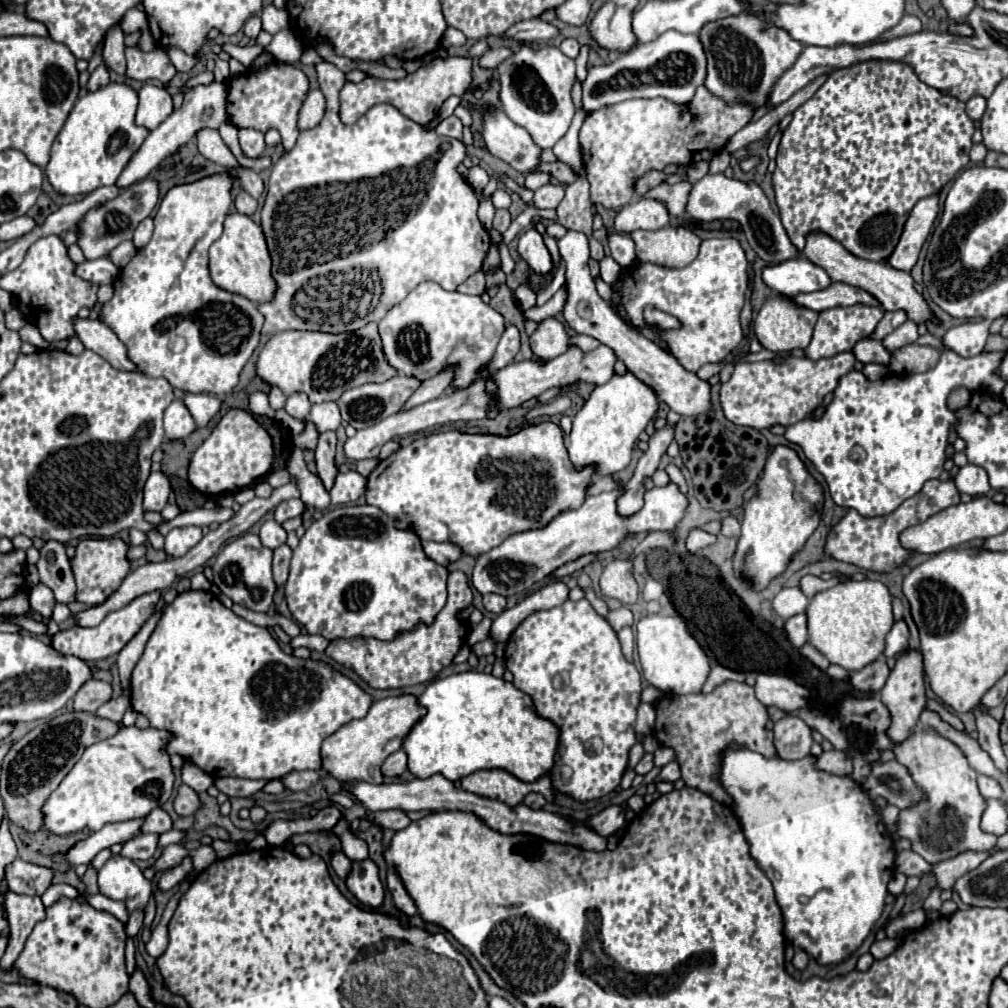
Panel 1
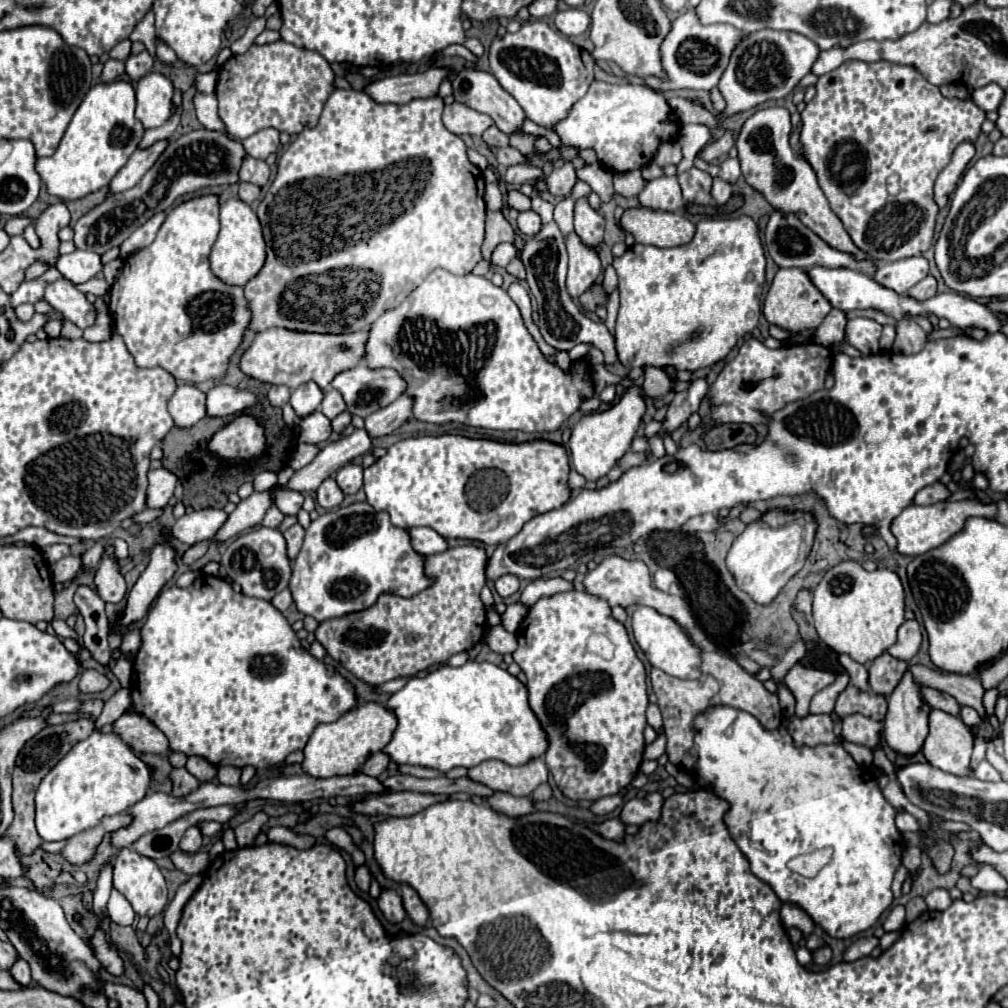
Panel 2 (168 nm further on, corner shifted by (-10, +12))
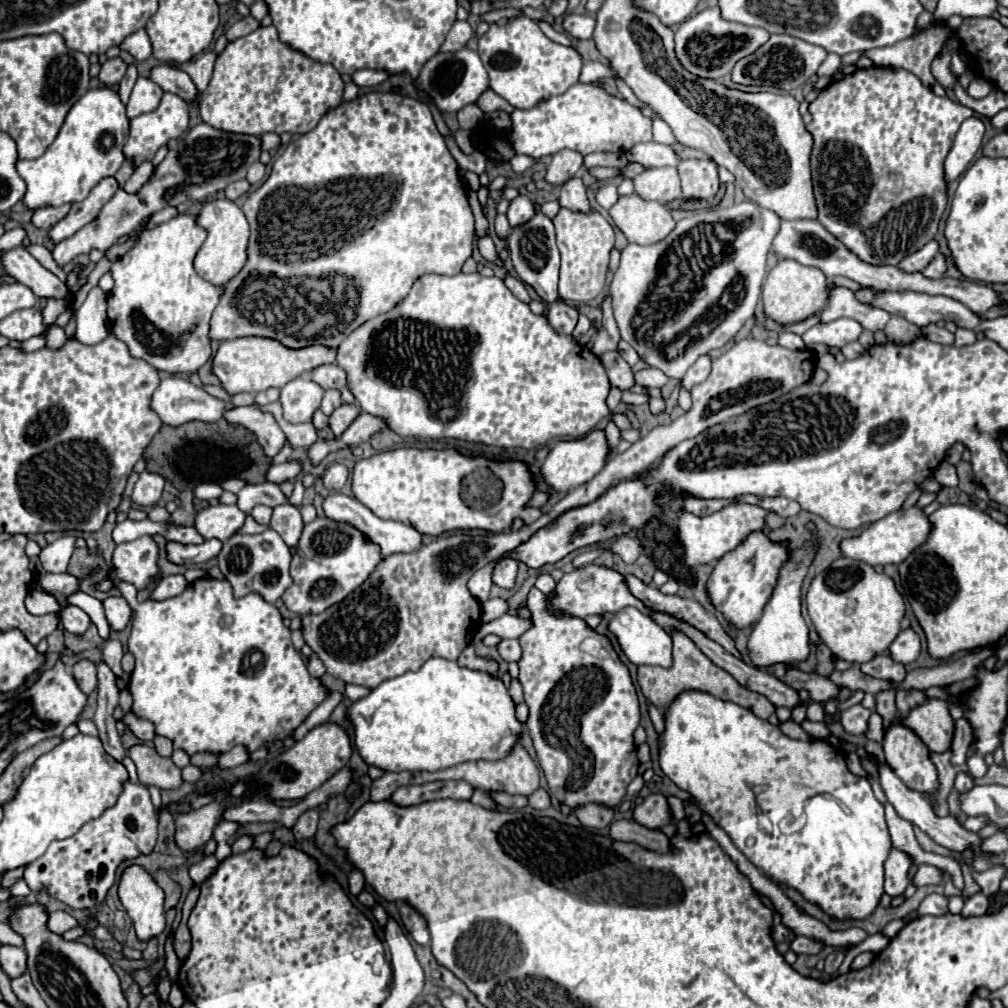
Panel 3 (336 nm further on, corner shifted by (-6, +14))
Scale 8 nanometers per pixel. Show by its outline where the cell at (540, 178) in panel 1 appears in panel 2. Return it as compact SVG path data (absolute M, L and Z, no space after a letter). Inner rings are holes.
M516 164L516 166L510 166L506 170L506 184L524 184L524 182L530 182L532 178L538 178L542 176L542 170L540 168L530 168L530 166L524 166L524 164Z

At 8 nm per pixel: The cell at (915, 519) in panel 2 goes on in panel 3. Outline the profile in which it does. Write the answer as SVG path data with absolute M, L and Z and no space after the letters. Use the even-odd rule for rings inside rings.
M912 506L908 510L898 510L898 512L892 512L888 516L884 516L882 520L870 524L858 538L848 538L840 544L842 548L842 554L844 556L850 556L854 560L862 560L870 566L884 566L884 564L900 564L908 558L908 554L912 550L916 550L918 546L922 546L928 536L932 532L932 522L928 520L928 516L924 514L922 508L918 506Z

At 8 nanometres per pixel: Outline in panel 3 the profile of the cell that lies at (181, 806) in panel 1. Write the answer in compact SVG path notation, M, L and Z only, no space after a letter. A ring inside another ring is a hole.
M134 746L128 750L128 756L134 760L142 784L152 784L160 790L172 790L182 786L182 770L170 758L158 756L154 748Z

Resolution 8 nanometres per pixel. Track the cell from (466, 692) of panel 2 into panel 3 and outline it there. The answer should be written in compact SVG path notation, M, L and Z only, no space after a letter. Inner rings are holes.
M430 658L418 672L406 672L376 686L366 698L348 708L354 724L354 744L360 756L386 772L402 770L444 770L470 760L500 760L508 756L524 734L524 724L516 718L516 704L506 684L482 670L470 670L458 662Z

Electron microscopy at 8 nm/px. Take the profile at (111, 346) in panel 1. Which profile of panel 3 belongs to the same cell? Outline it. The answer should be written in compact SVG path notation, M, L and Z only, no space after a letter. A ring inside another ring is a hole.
M18 246L2 254L4 270L20 284L26 284L38 298L62 300L70 294L68 286L50 270L46 270L26 248Z

